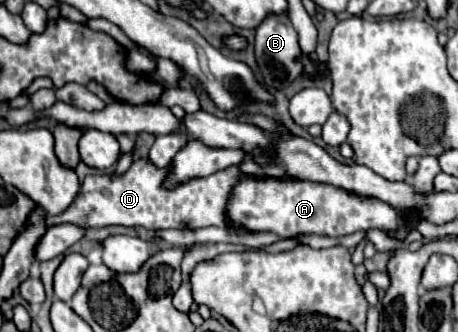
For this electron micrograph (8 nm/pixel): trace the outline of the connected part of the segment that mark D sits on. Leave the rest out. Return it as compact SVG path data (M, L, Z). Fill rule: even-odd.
M135 161L123 175L89 175L75 201L69 209L57 217L47 215L47 225L75 223L87 229L105 227L105 225L125 225L125 227L145 227L145 229L201 229L209 225L229 227L225 217L225 205L233 185L239 181L241 171L229 167L217 171L203 179L191 179L185 185L179 185L173 191L161 187L169 167L157 169L151 161Z

